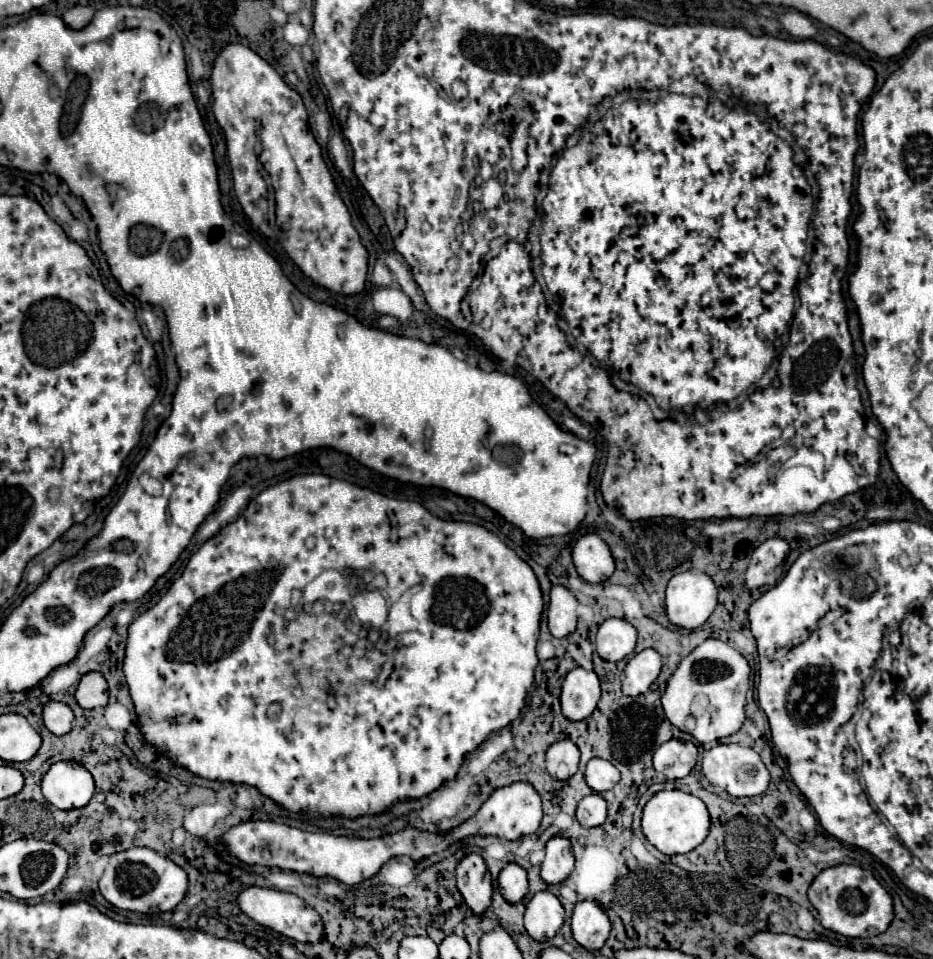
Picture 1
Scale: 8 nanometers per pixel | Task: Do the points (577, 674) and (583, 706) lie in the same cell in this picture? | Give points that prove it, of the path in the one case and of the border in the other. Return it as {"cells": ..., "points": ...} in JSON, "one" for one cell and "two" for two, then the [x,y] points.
{"cells":"one","points":[[584,704]]}

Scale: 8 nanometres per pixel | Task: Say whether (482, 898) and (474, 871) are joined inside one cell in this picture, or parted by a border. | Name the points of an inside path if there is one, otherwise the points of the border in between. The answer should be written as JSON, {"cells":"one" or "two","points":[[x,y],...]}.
{"cells":"one","points":[[474,885]]}

